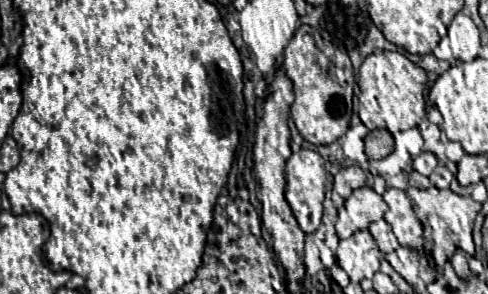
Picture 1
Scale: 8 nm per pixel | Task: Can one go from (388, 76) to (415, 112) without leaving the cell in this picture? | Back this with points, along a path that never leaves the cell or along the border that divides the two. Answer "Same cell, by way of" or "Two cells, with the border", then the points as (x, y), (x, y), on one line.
Same cell, by way of (418, 98)

